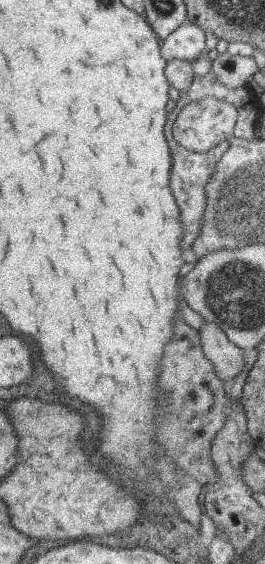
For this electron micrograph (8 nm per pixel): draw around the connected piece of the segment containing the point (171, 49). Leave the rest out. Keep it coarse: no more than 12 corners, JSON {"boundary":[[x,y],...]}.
{"boundary":[[187,21],[160,41],[162,57],[194,61],[205,32]]}

